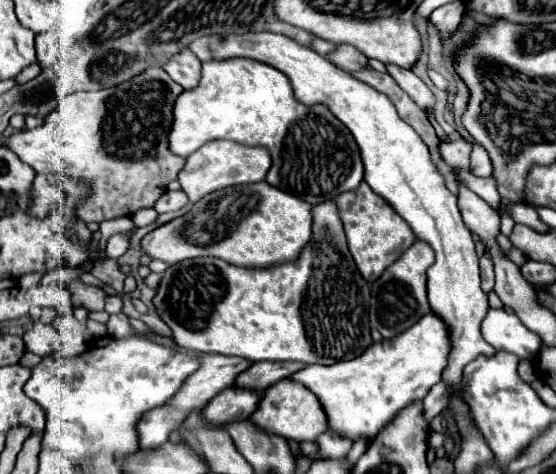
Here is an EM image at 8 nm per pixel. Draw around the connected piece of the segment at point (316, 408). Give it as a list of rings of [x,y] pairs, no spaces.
[[[283,379],[275,385],[271,385],[261,395],[261,403],[257,405],[255,413],[249,417],[257,427],[263,427],[263,431],[271,431],[273,435],[281,437],[295,437],[295,441],[315,441],[325,429],[325,411],[317,397],[305,389],[301,383],[295,383],[291,379]]]

